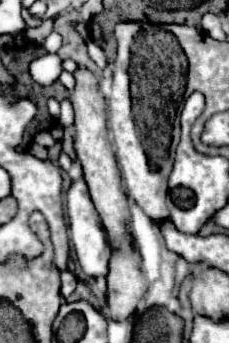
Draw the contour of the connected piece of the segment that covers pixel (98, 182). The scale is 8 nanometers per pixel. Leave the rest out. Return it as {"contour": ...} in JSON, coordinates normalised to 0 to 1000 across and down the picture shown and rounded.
{"contour":[[[336,201],[328,207],[328,265],[310,277],[310,300],[328,318],[328,440],[336,458],[362,481],[362,510],[371,528],[389,539],[389,563],[397,563],[397,586],[424,609],[476,714],[493,726],[485,761],[476,761],[476,796],[467,796],[467,883],[476,883],[476,924],[493,936],[555,936],[581,913],[598,883],[616,878],[616,866],[642,848],[642,808],[624,808],[616,790],[616,767],[607,749],[581,749],[581,697],[572,679],[555,668],[555,644],[572,633],[563,621],[563,598],[555,598],[555,574],[528,551],[528,510],[520,510],[520,487],[502,469],[502,446],[485,434],[485,417],[467,405],[467,341],[459,341],[459,283],[432,259],[432,236],[424,224],[380,207],[380,201]]]}

